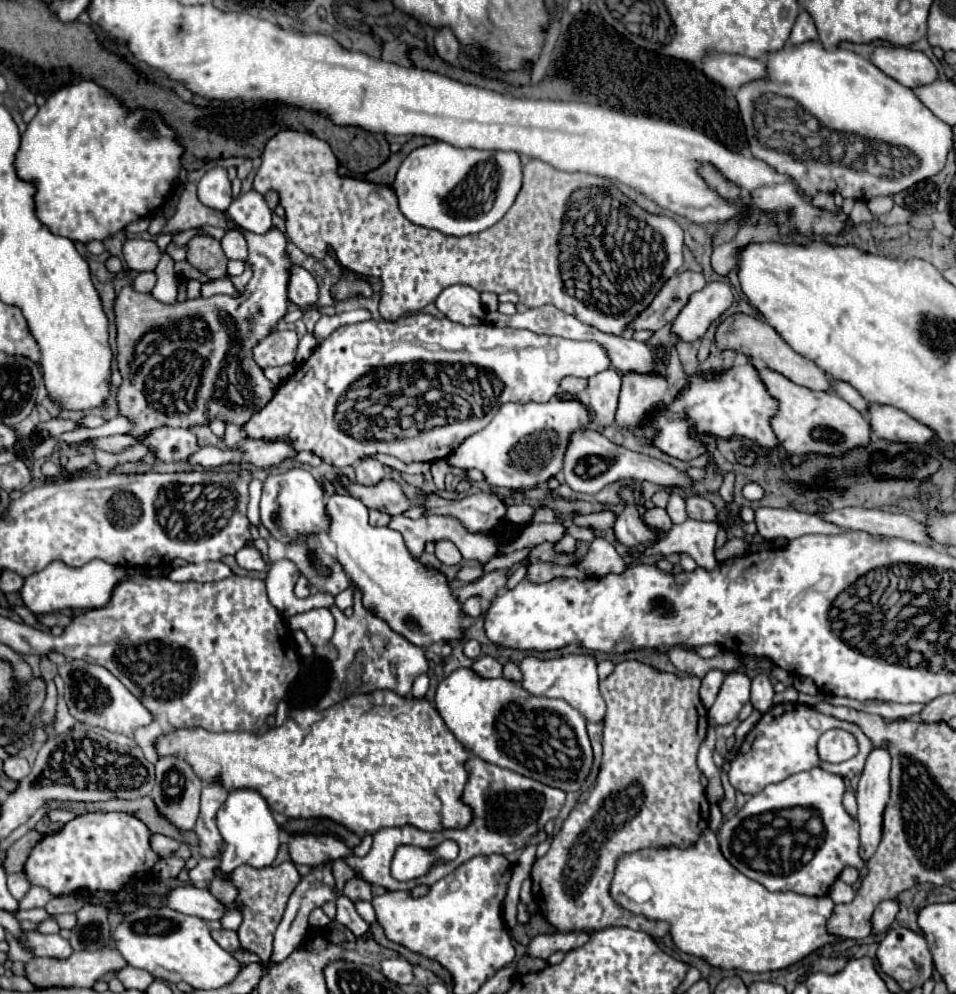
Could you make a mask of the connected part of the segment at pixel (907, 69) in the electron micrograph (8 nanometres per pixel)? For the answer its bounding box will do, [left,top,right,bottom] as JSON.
[870,45,938,89]

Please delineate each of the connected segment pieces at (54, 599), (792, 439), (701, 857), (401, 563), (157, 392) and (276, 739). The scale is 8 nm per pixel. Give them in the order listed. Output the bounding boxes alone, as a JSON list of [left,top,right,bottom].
[[20,559,128,613],[756,367,870,465],[610,829,836,973],[326,493,462,647],[94,227,292,471],[154,689,472,837]]

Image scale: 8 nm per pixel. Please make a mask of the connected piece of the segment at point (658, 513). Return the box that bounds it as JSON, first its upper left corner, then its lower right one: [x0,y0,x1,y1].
[646,507,672,531]

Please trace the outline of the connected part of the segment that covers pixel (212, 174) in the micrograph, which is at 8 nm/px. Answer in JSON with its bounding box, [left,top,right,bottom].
[198,167,232,211]

